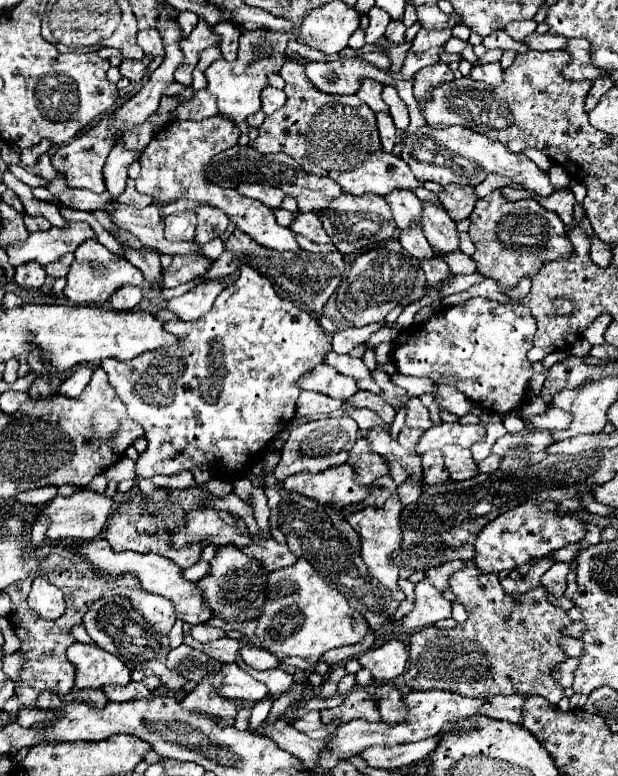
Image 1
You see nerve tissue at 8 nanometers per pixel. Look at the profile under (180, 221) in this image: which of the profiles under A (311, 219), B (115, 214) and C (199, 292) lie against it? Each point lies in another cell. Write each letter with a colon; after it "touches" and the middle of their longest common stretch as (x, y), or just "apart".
A: apart
B: touches (170, 240)
C: apart

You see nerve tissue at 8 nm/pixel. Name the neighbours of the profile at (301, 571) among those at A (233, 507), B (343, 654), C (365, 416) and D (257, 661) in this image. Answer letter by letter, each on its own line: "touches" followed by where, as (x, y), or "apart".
A: apart
B: touches (345, 645)
C: apart
D: touches (271, 654)

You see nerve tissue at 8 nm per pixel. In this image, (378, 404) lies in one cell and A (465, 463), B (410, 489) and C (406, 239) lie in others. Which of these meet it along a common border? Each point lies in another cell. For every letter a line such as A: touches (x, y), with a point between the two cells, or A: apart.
A: apart
B: apart
C: apart

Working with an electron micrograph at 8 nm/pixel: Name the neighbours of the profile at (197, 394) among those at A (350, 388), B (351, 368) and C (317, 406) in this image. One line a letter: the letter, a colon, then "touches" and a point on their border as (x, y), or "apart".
A: touches (305, 375)
B: touches (323, 354)
C: touches (296, 402)

